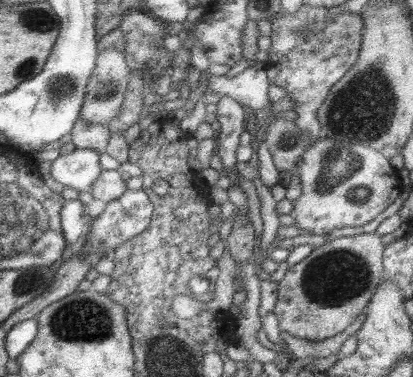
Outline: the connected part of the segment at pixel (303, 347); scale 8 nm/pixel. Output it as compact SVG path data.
M356 318L353 324L344 329L342 333L338 333L338 335L330 337L325 341L312 341L298 338L283 330L282 333L280 333L280 339L290 348L294 359L308 359L314 361L321 357L330 357L330 355L340 353L342 344L350 336L357 334L359 331L362 324L361 319L362 318Z

